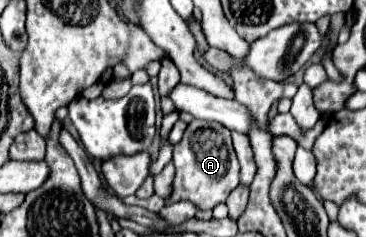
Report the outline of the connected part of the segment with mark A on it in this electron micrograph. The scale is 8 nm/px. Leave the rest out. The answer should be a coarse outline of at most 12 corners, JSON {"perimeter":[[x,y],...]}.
{"perimeter":[[190,121],[166,205],[200,211],[240,183],[230,131]]}

